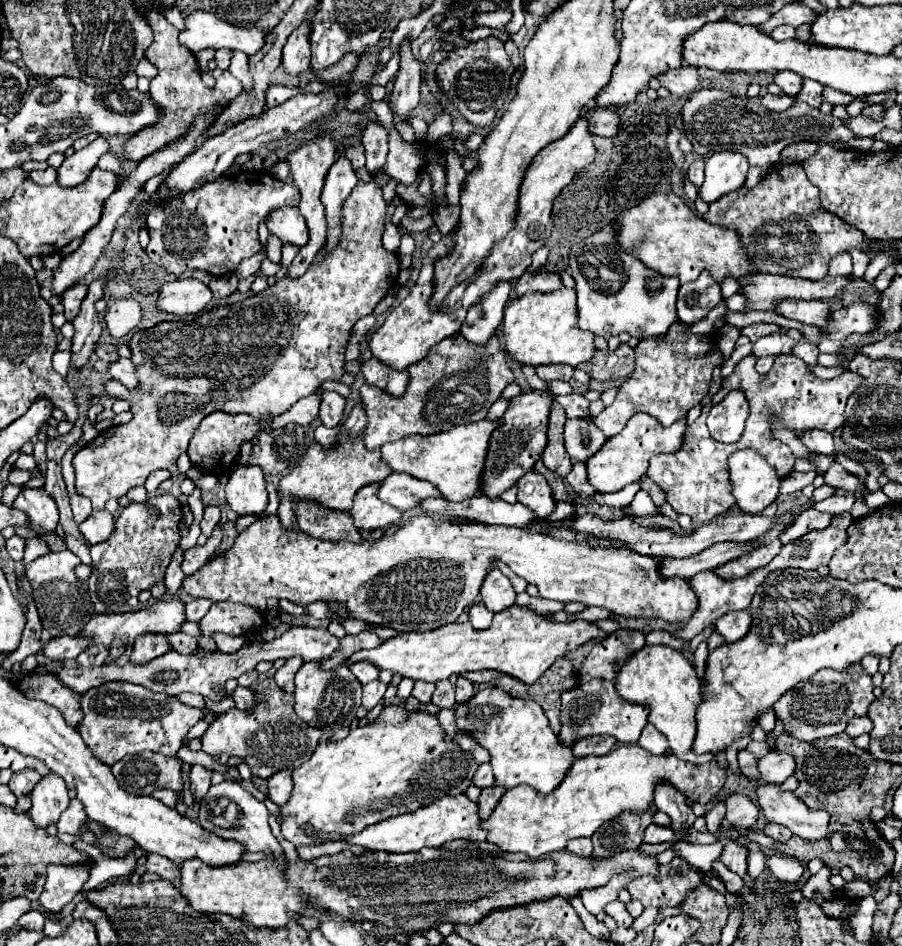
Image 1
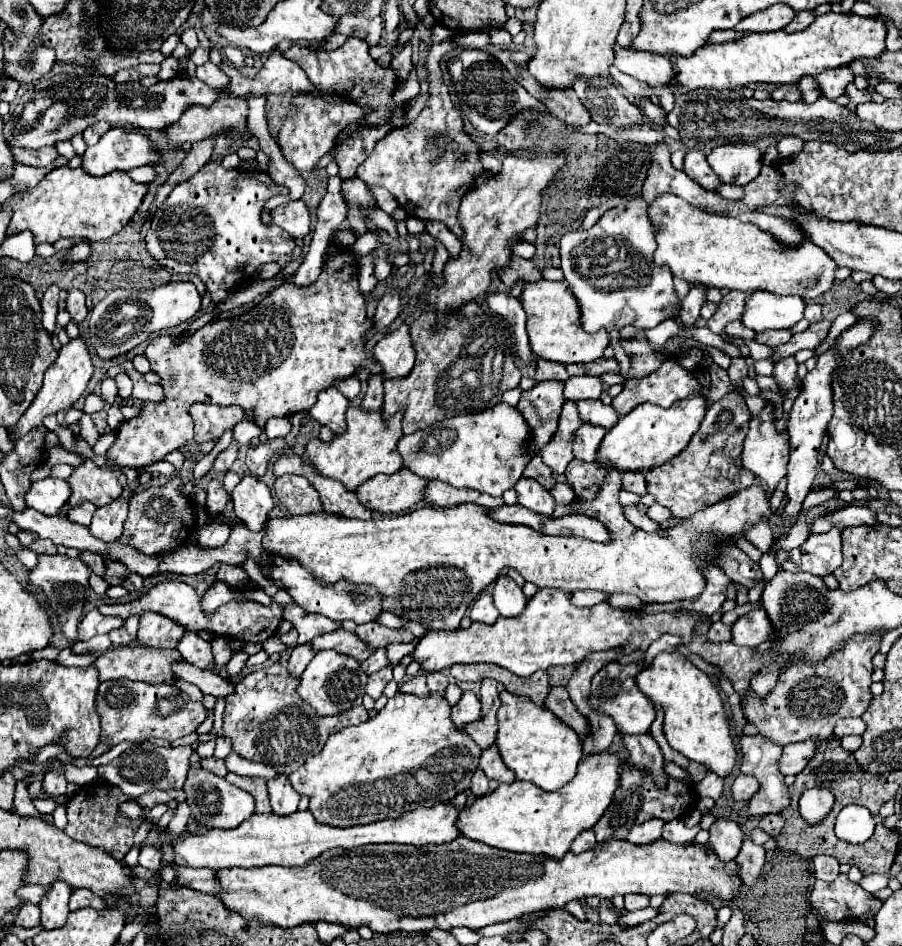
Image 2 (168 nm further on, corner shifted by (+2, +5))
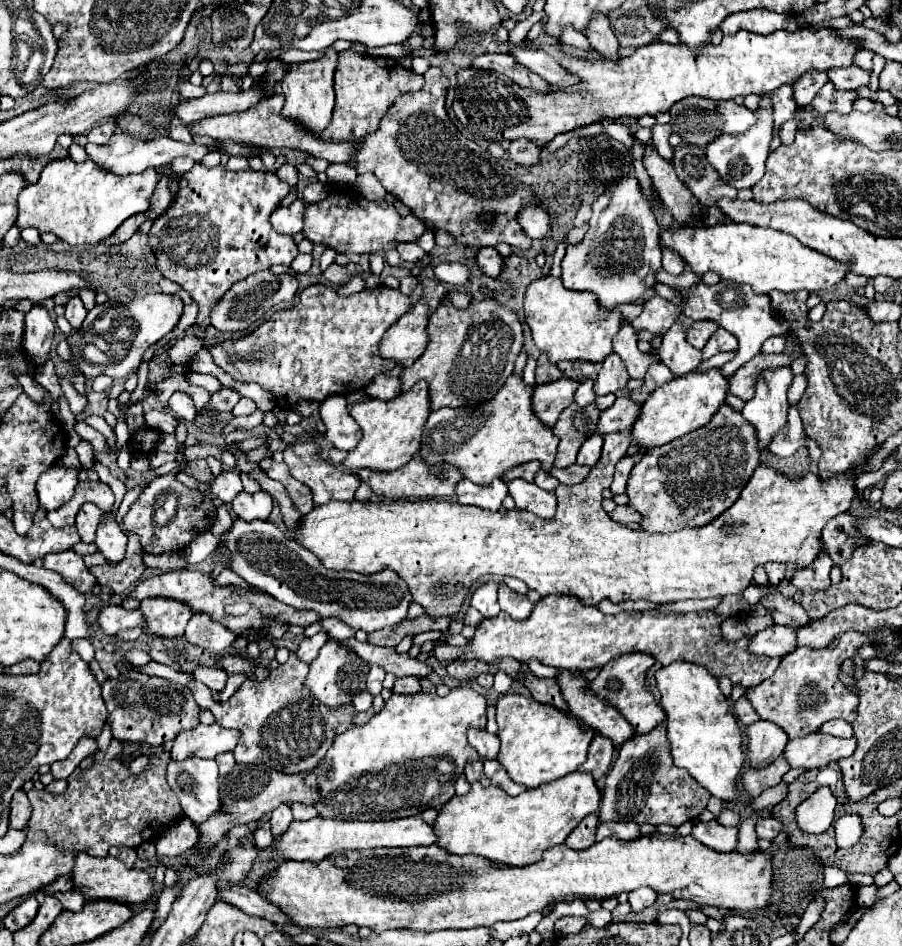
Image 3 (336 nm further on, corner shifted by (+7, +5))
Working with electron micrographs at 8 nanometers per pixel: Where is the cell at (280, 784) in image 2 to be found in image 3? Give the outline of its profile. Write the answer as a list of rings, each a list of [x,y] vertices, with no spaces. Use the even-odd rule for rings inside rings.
[[[285,804],[285,806],[277,806],[277,808],[273,810],[273,816],[271,816],[271,832],[273,832],[273,836],[283,834],[283,832],[289,828],[291,822],[293,822],[291,808],[289,808],[287,804]]]

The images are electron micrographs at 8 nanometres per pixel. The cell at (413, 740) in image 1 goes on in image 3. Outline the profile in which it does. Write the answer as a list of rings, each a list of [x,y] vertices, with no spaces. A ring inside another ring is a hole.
[[[455,688],[447,696],[437,694],[393,694],[383,710],[363,726],[351,726],[339,734],[323,762],[309,774],[309,784],[321,788],[321,802],[315,806],[321,818],[333,820],[397,820],[419,816],[427,808],[441,808],[455,794],[455,780],[463,774],[467,760],[477,760],[479,754],[467,742],[467,728],[487,726],[487,700],[473,688]]]

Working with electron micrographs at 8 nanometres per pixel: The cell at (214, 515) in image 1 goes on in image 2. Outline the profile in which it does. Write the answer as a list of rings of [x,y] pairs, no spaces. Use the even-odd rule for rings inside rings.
[[[210,480],[208,488],[206,488],[206,510],[210,514],[220,514],[228,504],[228,494],[222,488],[222,482],[218,480]]]

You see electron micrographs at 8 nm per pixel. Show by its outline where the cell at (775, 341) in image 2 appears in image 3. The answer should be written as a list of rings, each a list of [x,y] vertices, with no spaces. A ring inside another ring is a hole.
[[[771,336],[771,338],[767,338],[763,342],[761,352],[765,352],[765,354],[779,354],[779,352],[785,350],[785,342],[787,342],[785,336]]]

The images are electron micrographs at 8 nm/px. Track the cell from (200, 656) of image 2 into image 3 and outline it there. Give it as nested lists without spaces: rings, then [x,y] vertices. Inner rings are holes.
[[[197,664],[197,668],[193,670],[195,680],[203,682],[211,692],[221,692],[227,684],[227,674],[219,668],[205,668],[203,664]]]

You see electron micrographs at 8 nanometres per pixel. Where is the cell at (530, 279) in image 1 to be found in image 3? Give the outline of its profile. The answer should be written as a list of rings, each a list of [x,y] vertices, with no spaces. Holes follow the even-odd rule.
[[[481,248],[481,250],[477,252],[475,260],[477,260],[477,264],[479,264],[479,268],[481,268],[483,274],[487,274],[487,276],[491,276],[491,278],[499,276],[501,266],[503,266],[503,258],[501,258],[493,248]]]

